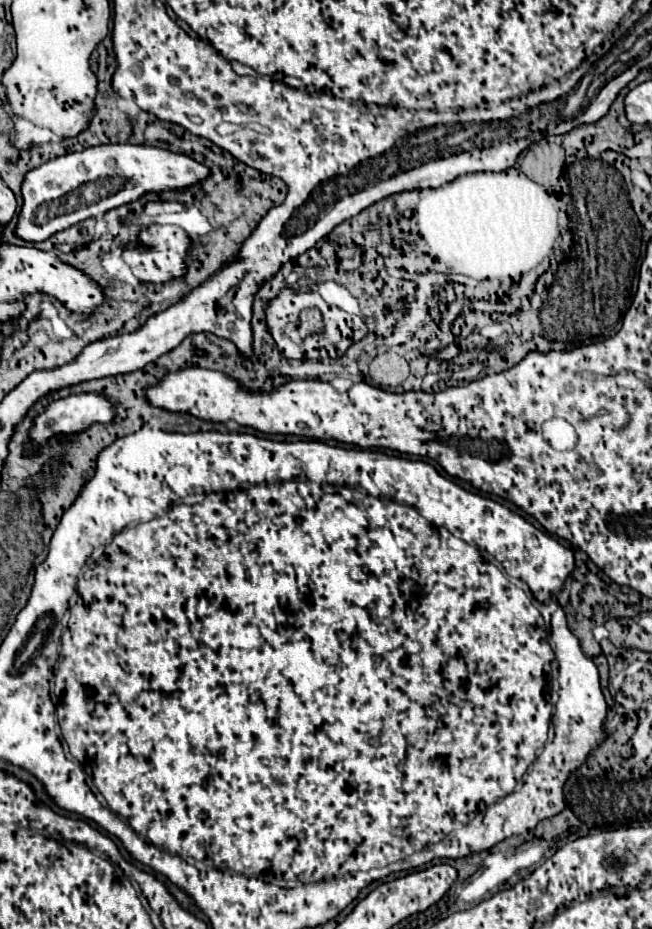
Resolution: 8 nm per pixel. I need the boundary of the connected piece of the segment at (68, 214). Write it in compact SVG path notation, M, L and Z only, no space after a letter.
M99 145L55 157L25 175L21 185L23 205L13 233L27 243L39 243L57 231L133 203L147 193L189 189L205 181L209 175L211 169L189 155L151 145Z

